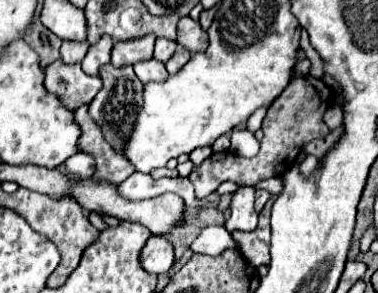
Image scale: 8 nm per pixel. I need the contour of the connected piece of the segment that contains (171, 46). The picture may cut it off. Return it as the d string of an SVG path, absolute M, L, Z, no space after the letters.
M157 39L155 41L155 51L153 51L153 57L157 59L157 61L161 61L161 63L165 63L173 53L175 53L175 49L177 49L177 43L175 41L171 41L171 39Z

